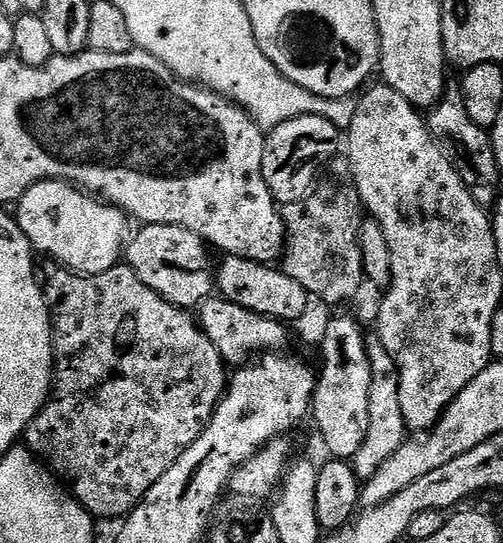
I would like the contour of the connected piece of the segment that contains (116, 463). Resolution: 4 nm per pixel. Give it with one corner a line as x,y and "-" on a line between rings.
126,263
110,267
110,271
102,271
98,275
85,277
83,273
56,271
43,286
44,301
48,305
48,313
52,317
52,348
54,350
54,372
52,374
52,394
48,396
40,414
32,420
23,435
23,444
27,445
35,457
39,457
53,474
66,486
69,493
80,502
83,509
88,510
93,518
117,517
123,519
140,504
140,500
178,463
178,459
206,431
218,403
224,397
230,380
226,362
218,355
218,347
210,343
210,339
200,330
199,320
189,310
180,309
170,304
162,295
150,291
142,279

